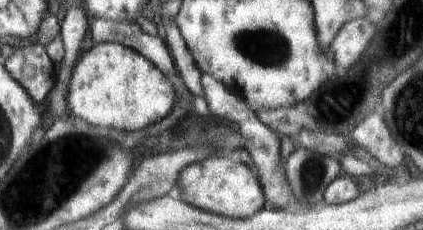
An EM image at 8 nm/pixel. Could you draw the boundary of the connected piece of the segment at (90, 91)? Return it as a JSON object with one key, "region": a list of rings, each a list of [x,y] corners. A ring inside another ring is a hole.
{"region":[[[118,43],[96,44],[91,50],[82,52],[73,66],[71,78],[67,84],[66,104],[68,112],[74,118],[81,118],[97,129],[104,128],[120,134],[147,129],[151,124],[163,120],[171,112],[173,100],[175,100],[175,92],[170,80],[145,56]]]}

